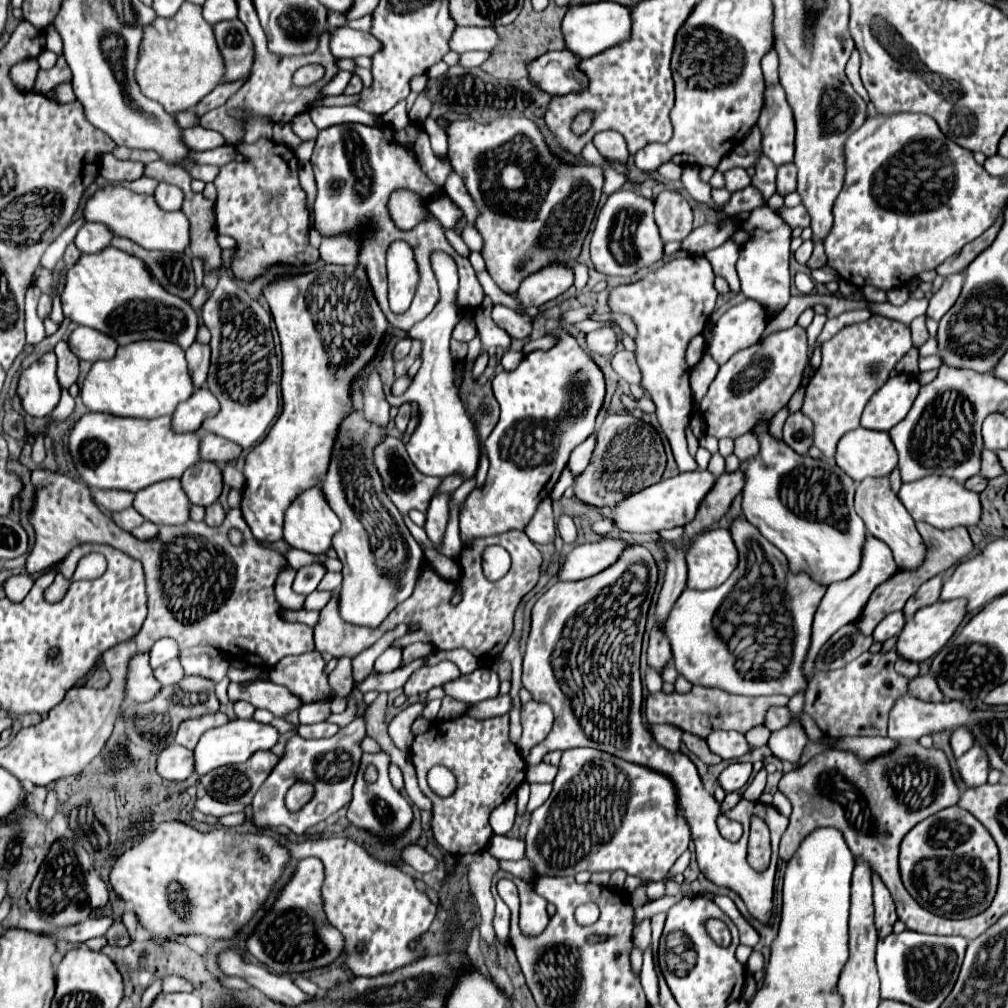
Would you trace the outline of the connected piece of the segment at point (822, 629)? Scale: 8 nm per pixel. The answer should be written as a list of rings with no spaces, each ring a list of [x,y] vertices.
[[[866,534],[866,540],[864,540],[864,546],[862,546],[862,562],[860,562],[860,568],[846,580],[842,582],[834,582],[828,586],[828,592],[826,596],[822,598],[818,610],[816,610],[816,616],[814,616],[814,626],[812,626],[812,646],[808,650],[808,658],[804,662],[804,674],[810,676],[812,674],[812,660],[816,658],[816,650],[824,644],[824,640],[828,640],[840,626],[846,626],[850,622],[854,622],[862,608],[864,608],[864,602],[868,600],[870,592],[874,592],[874,586],[876,584],[882,584],[884,580],[888,580],[892,576],[892,572],[896,572],[898,566],[892,558],[892,552],[890,548],[878,540],[876,536],[872,534]]]

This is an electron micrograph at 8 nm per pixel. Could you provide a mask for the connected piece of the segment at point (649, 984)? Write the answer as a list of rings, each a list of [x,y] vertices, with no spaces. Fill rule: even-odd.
[[[647,948],[644,951],[640,980],[646,999],[648,1000],[648,1004],[650,1006],[659,1005],[658,978],[651,948]]]

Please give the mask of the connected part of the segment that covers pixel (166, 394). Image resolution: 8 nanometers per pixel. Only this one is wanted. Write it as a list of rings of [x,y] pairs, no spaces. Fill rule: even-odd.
[[[140,340],[140,344],[120,346],[110,360],[94,362],[86,374],[80,396],[90,412],[108,412],[130,418],[172,416],[176,406],[194,392],[184,350],[166,340]]]

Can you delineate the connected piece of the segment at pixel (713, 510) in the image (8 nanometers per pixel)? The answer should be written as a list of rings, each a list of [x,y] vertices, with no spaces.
[[[742,470],[726,472],[726,474],[718,476],[716,484],[712,486],[712,492],[708,492],[708,496],[704,498],[704,504],[700,504],[700,512],[696,512],[696,520],[692,520],[692,524],[686,524],[684,544],[690,546],[690,540],[698,532],[706,530],[716,520],[720,520],[728,512],[736,494],[742,492],[742,488],[744,488],[744,472]]]

